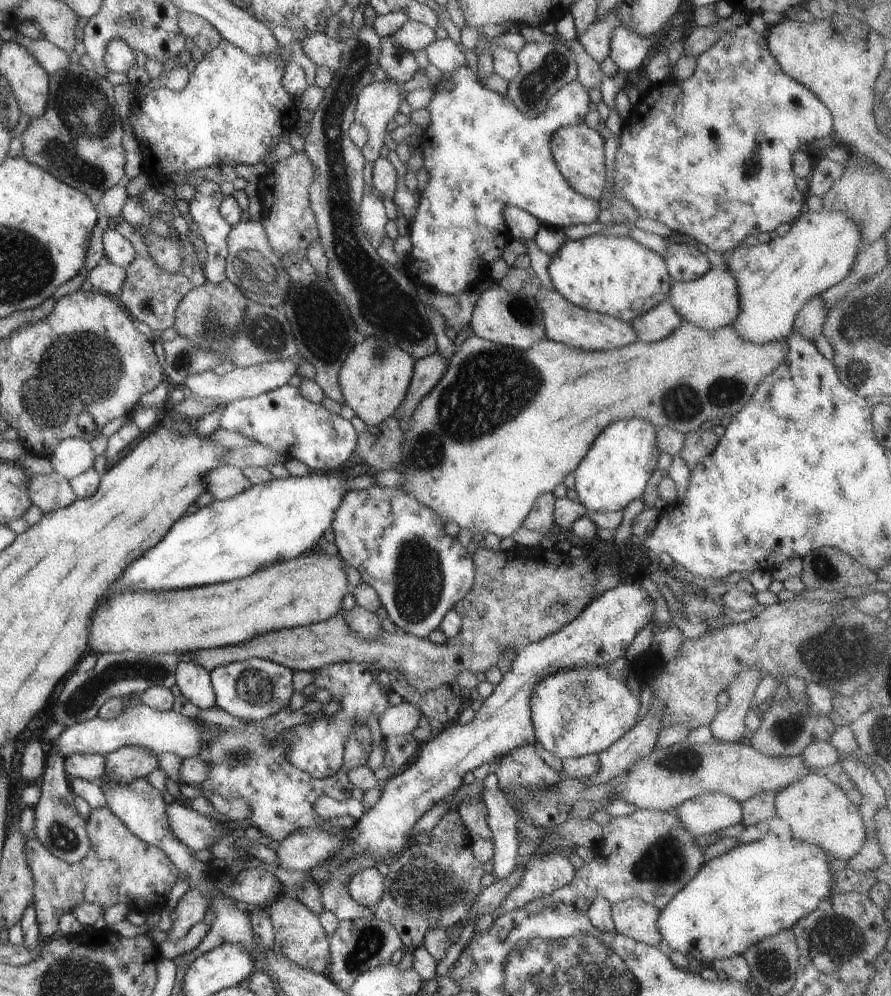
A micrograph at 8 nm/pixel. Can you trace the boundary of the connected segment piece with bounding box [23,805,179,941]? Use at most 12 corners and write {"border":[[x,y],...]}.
{"border":[[106,805],[75,864],[36,836],[23,852],[41,940],[81,903],[160,912],[179,878],[168,856]]}

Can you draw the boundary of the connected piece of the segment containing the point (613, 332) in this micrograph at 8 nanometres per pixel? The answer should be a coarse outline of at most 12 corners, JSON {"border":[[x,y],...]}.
{"border":[[542,289],[545,334],[584,351],[638,341],[630,322]]}

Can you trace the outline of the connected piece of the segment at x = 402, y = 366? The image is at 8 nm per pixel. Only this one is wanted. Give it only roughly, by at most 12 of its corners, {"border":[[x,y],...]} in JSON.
{"border":[[366,337],[348,354],[339,384],[372,427],[406,397],[414,358]]}

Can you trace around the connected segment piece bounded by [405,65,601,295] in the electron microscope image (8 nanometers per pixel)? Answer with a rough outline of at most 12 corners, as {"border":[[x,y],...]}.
{"border":[[468,65],[433,89],[405,271],[458,295],[510,242],[504,208],[593,223],[556,167],[573,81],[536,117]]}

